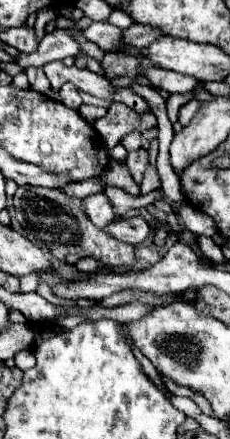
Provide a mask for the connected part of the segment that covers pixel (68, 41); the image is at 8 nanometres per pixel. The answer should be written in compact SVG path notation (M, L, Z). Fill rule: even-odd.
M56 28L54 32L50 32L50 34L46 34L42 38L42 42L40 42L36 52L20 54L20 58L16 62L18 62L20 68L28 68L28 66L40 68L46 62L64 60L66 56L78 56L80 52L82 52L80 44L70 34L70 30L68 28ZM24 58L26 58L26 62L24 62Z

